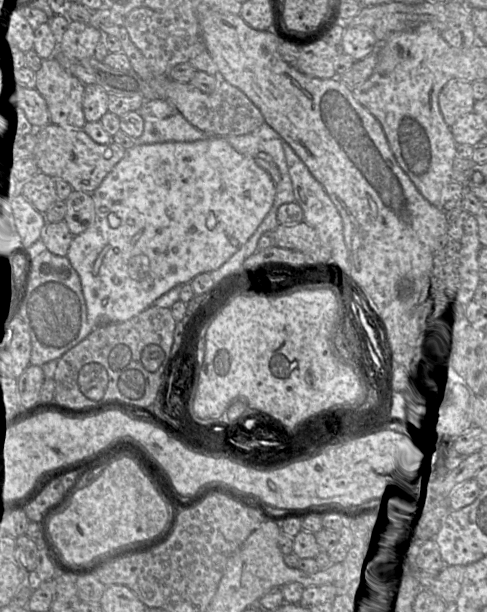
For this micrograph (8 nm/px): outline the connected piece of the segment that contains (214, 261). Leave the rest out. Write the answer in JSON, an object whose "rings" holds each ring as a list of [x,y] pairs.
{"rings":[[[208,137],[194,142],[135,145],[126,150],[124,157],[113,167],[91,195],[94,218],[85,231],[73,236],[66,257],[79,276],[88,320],[93,322],[95,328],[99,325],[126,321],[147,309],[154,300],[171,288],[190,283],[200,273],[211,273],[223,265],[248,241],[268,214],[275,199],[276,188],[271,176],[264,169],[236,151],[224,138]]]}

